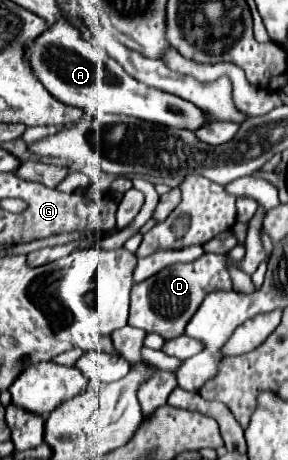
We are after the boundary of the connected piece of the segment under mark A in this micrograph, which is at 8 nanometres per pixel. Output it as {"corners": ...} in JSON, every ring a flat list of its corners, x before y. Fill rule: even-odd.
{"corners":[[65,18,49,24,41,36,29,42,25,48,25,62,33,74,37,74,37,80,49,90,49,94,53,94,53,98,67,106,81,108,89,116,109,112,137,116,147,122,187,130,197,130,205,124,205,116,195,104,133,80,133,76,129,76,113,58,85,42,79,30,73,28]]}

